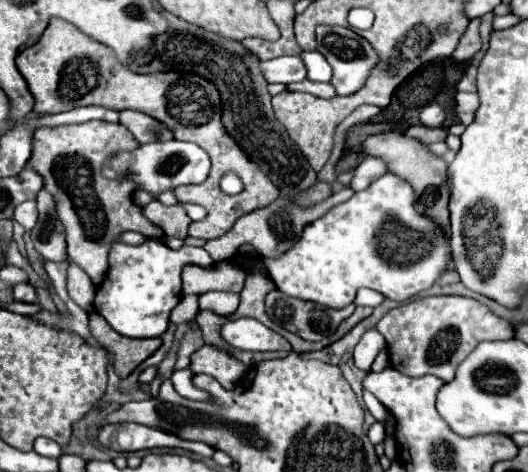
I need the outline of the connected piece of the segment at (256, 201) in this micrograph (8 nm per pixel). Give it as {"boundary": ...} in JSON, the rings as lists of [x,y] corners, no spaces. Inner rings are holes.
{"boundary":[[[54,17],[40,41],[24,49],[16,57],[18,71],[24,73],[32,95],[36,97],[34,111],[38,113],[60,113],[80,105],[102,105],[110,109],[136,109],[144,111],[158,121],[162,121],[176,139],[198,143],[212,161],[210,175],[199,185],[184,185],[174,189],[176,198],[181,203],[198,203],[208,209],[204,221],[190,223],[188,235],[216,239],[246,213],[262,209],[280,197],[280,189],[270,181],[270,177],[248,157],[244,149],[232,141],[232,135],[222,123],[222,103],[218,89],[204,79],[174,79],[174,73],[132,73],[128,67],[116,61],[116,53],[106,45],[100,45],[96,39],[80,33],[68,21]],[[68,95],[68,97],[66,97]],[[226,167],[236,171],[244,181],[244,191],[238,195],[226,195],[220,189],[220,179],[226,173]]]}

